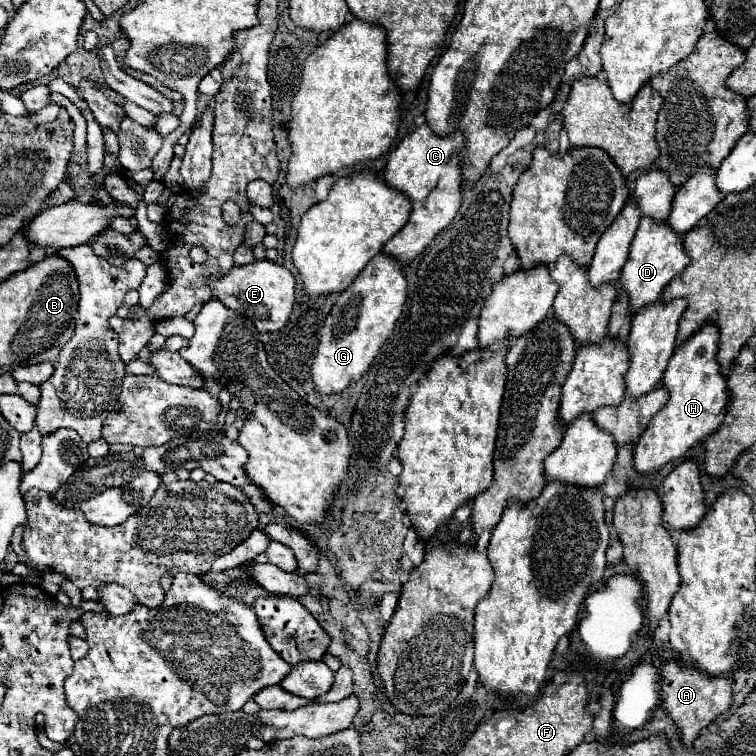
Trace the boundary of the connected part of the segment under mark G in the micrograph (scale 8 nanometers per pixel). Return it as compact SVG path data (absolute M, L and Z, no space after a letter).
M380 252L366 264L356 280L340 292L338 302L332 306L320 330L318 354L312 364L312 380L320 394L338 394L350 382L362 378L382 344L394 332L396 320L400 318L406 302L406 290L408 284L402 264Z

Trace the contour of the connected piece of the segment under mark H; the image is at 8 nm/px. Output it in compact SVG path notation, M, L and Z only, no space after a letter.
M714 322L702 326L682 346L676 348L662 378L662 384L670 390L670 398L652 416L644 434L636 442L634 466L638 472L650 474L662 468L666 462L682 458L694 444L702 442L706 434L712 434L722 424L730 394L726 376L716 360L716 352L718 328Z

